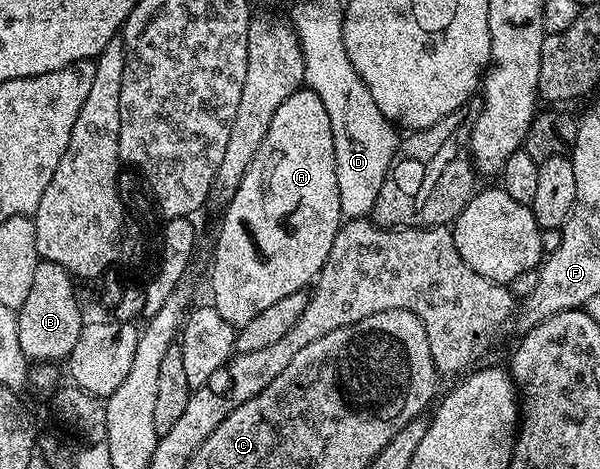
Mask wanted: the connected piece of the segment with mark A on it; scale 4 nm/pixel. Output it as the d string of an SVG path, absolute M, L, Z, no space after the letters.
M300 87L295 93L288 95L288 99L284 99L284 103L280 103L276 115L272 115L272 123L268 126L268 135L264 135L264 143L260 143L260 151L256 151L256 159L252 159L244 179L240 179L240 187L236 191L236 195L232 195L232 199L226 204L221 217L222 226L218 229L218 242L214 245L214 262L210 265L210 293L214 296L212 298L214 309L220 311L220 316L228 319L230 325L244 326L250 320L256 319L256 315L260 315L260 311L272 307L272 303L277 303L288 295L301 293L307 287L313 286L318 272L322 270L328 259L328 251L332 251L332 243L336 239L338 228L344 223L340 211L340 187L336 179L332 123L328 123L328 111L324 111L324 103L320 103L320 95L316 95L316 91Z

